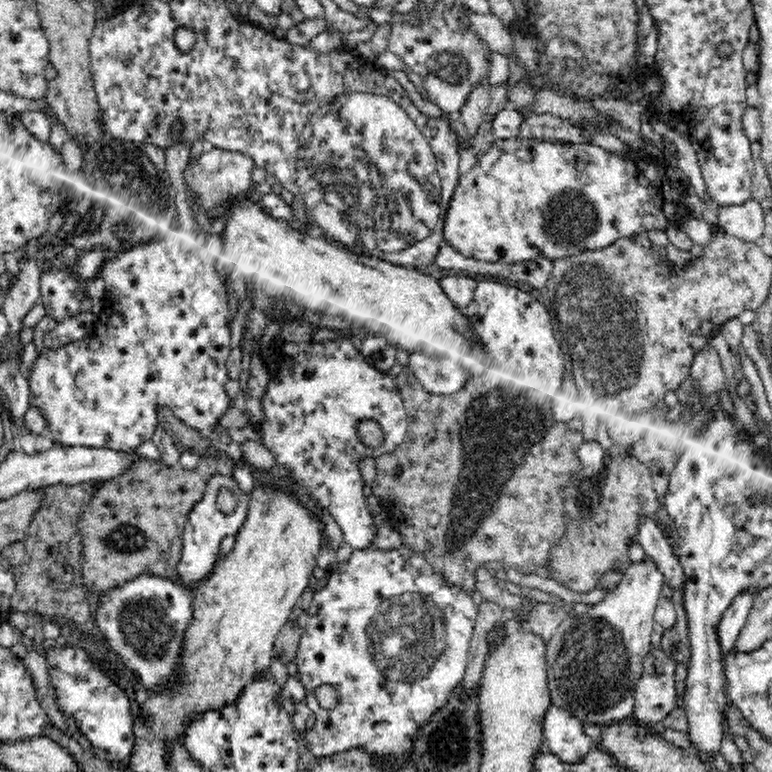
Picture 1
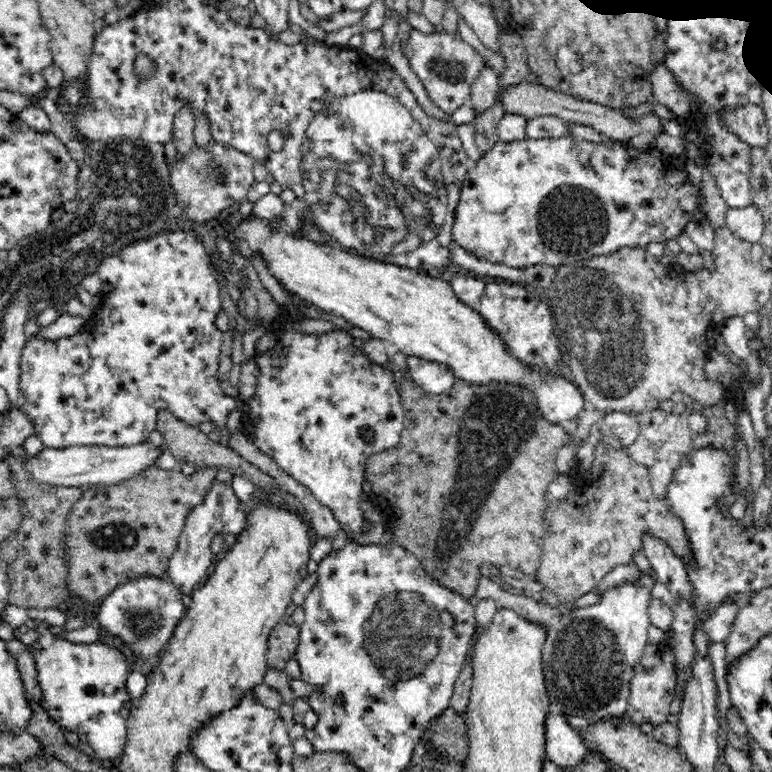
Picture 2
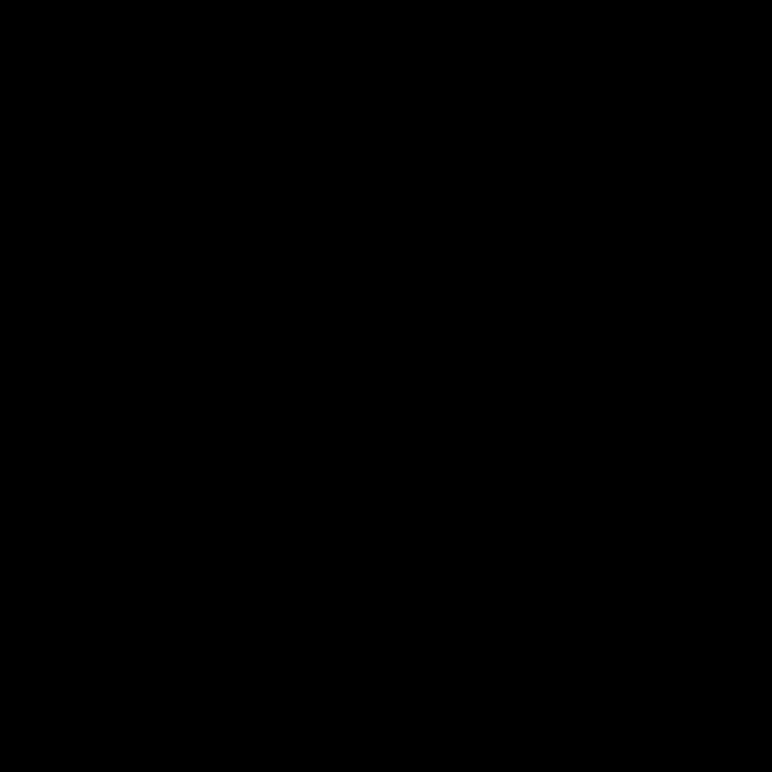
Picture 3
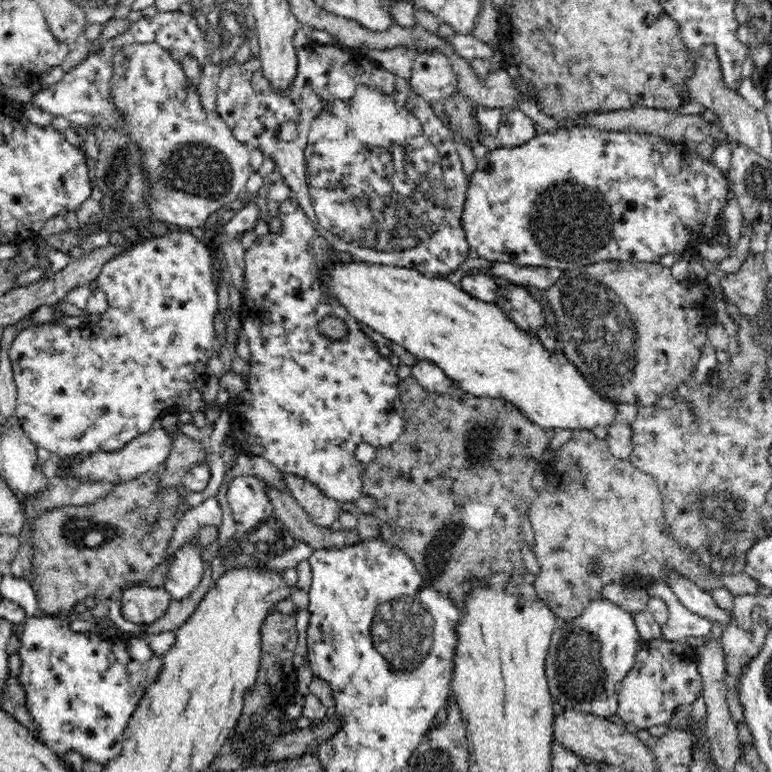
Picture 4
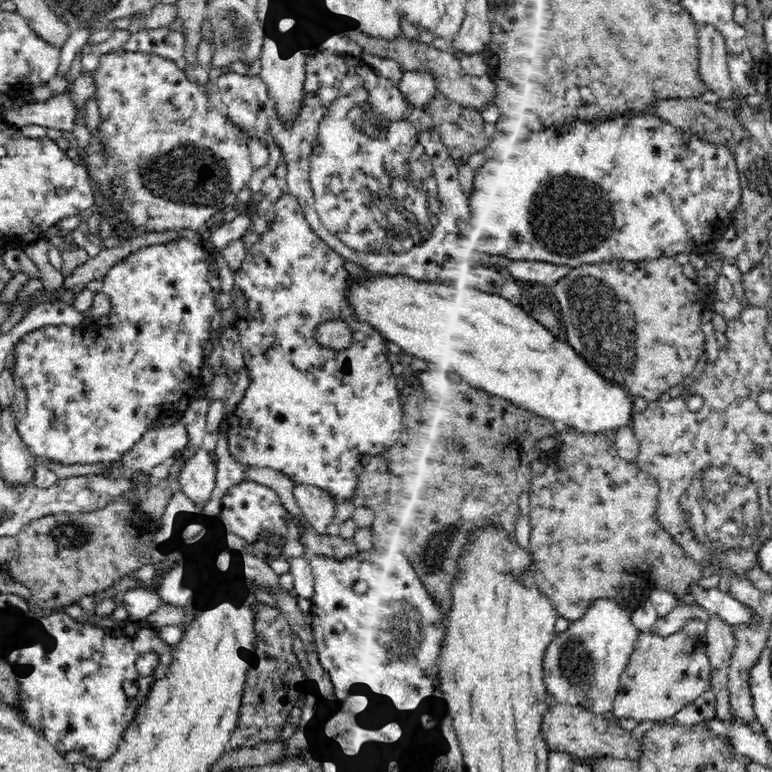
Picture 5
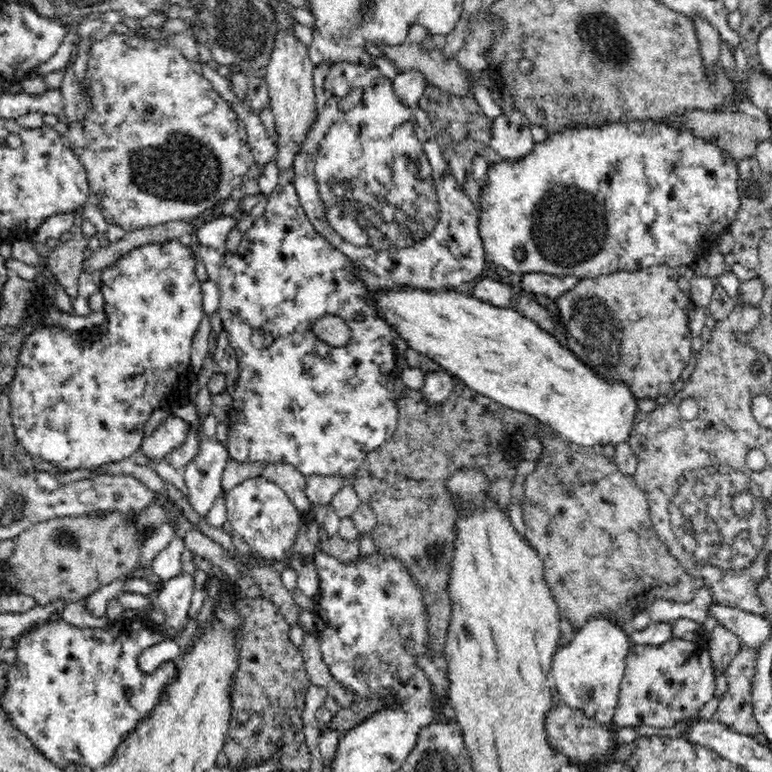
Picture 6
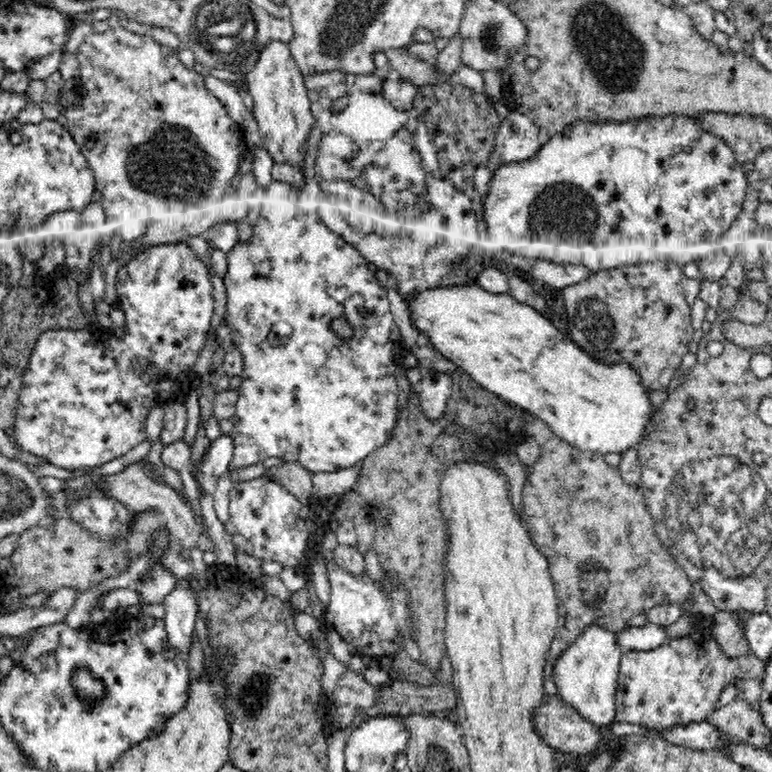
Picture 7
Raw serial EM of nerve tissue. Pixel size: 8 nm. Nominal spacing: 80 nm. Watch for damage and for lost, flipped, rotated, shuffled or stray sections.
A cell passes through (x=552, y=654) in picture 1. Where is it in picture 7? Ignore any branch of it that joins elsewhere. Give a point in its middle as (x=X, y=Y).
(x=588, y=676)

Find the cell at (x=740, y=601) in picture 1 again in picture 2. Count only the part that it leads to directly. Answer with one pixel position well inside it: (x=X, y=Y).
(x=719, y=626)

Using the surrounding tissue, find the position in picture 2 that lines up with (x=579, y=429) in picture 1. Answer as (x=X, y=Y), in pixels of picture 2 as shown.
(x=575, y=428)

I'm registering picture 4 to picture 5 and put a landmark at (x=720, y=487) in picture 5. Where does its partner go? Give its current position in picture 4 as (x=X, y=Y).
(x=716, y=491)

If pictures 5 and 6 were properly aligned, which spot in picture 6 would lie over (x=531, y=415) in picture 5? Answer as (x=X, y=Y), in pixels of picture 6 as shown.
(x=528, y=420)

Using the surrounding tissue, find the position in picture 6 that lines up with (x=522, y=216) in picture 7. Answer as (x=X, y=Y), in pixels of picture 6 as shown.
(x=527, y=225)

